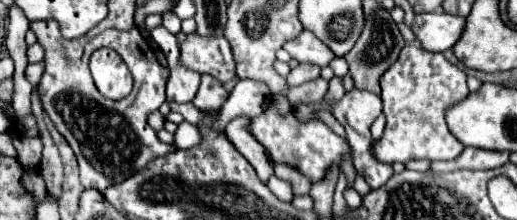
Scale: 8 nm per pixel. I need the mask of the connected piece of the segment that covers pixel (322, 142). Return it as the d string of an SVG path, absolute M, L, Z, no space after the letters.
M269 105L269 109L263 115L255 117L251 121L249 131L269 151L273 163L283 163L283 165L297 169L311 183L321 181L331 165L341 165L343 155L351 153L351 147L347 145L347 141L341 139L339 135L335 135L325 123L321 123L321 121L301 123L293 117L293 113L281 117L273 105Z

